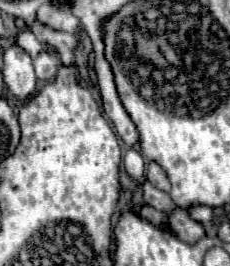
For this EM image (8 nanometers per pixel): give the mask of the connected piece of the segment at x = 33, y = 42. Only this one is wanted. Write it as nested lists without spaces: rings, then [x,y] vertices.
[[[25,29],[25,31],[21,31],[21,33],[17,35],[17,45],[23,47],[31,57],[37,57],[37,53],[43,49],[41,41],[39,41],[39,39],[33,35],[33,31],[29,31],[29,29]]]

